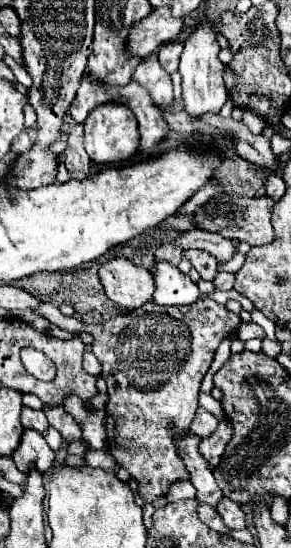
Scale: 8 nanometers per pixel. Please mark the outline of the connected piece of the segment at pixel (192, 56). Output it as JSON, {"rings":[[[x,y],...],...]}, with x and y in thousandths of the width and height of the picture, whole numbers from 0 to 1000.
{"rings":[[[694,35],[653,68],[632,78],[632,93],[619,104],[619,137],[625,137],[625,181],[632,199],[660,214],[687,214],[701,206],[756,206],[763,192],[777,188],[777,155],[763,144],[770,115],[749,108],[756,82],[742,75],[742,57],[722,38]]]}

